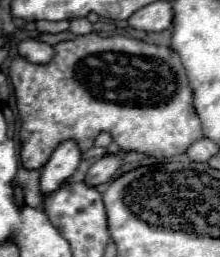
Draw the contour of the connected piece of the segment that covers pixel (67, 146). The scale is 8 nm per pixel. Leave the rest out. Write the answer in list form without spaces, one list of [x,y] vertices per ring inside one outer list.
[[[71,140],[63,142],[41,170],[41,176],[39,176],[41,194],[55,192],[77,170],[79,160],[81,160],[81,152],[77,144]]]

